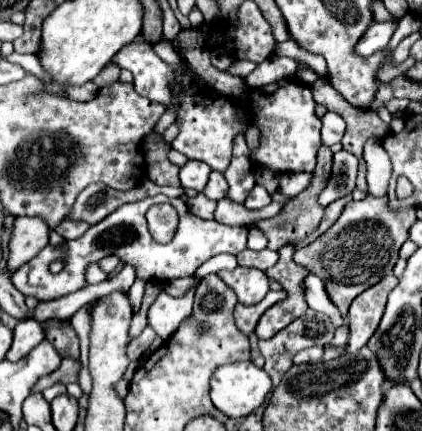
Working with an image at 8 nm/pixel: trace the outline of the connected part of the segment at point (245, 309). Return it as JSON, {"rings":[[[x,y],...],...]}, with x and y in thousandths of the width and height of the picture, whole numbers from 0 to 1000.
{"rings":[[[664,671],[664,675],[640,675],[640,680],[635,680],[616,703],[607,703],[607,708],[573,708],[573,703],[564,703],[559,717],[555,717],[555,745],[559,745],[564,768],[573,768],[578,777],[592,777],[592,773],[602,768],[611,740],[621,735],[621,726],[626,726],[635,712],[645,712],[649,703],[659,703],[664,694],[673,694],[673,689],[678,689],[678,684],[673,684],[673,675]]]}

